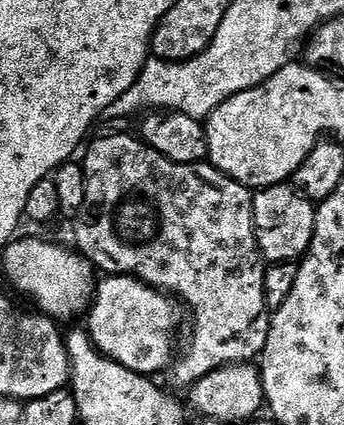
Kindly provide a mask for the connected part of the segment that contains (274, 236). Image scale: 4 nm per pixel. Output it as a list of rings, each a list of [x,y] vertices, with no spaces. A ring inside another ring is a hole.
[[[291,183],[275,184],[259,189],[253,195],[252,209],[256,223],[256,237],[260,254],[265,261],[274,264],[287,264],[299,261],[308,255],[316,229],[317,205],[296,191]]]

